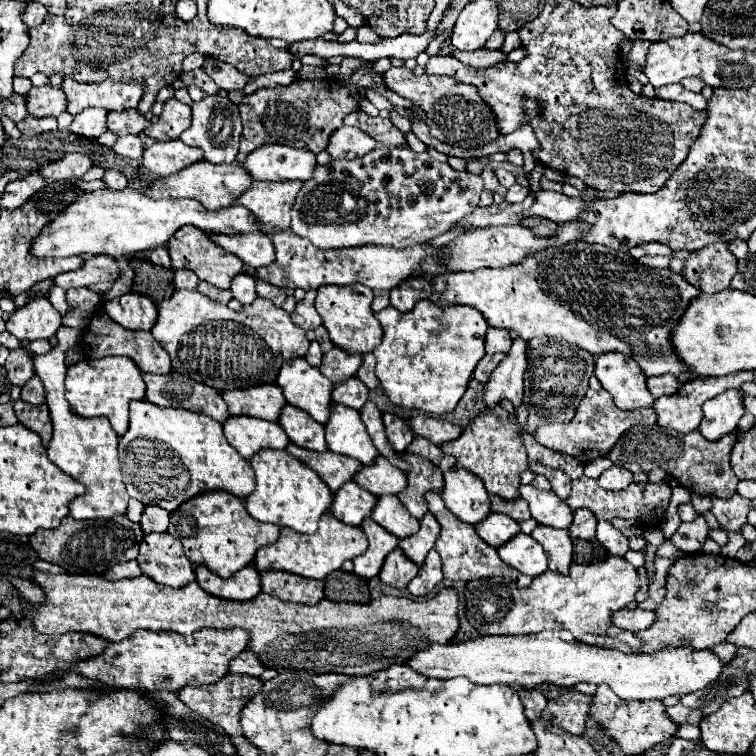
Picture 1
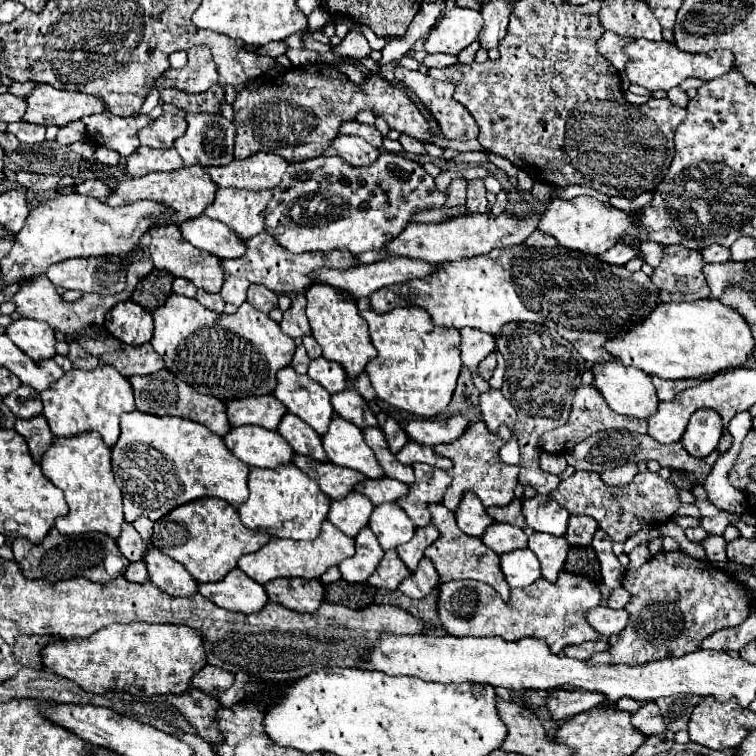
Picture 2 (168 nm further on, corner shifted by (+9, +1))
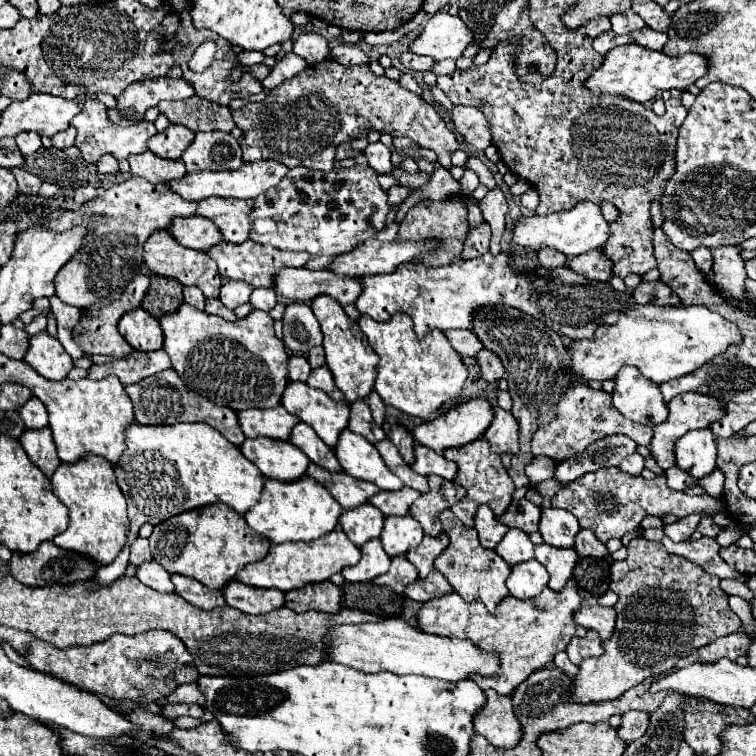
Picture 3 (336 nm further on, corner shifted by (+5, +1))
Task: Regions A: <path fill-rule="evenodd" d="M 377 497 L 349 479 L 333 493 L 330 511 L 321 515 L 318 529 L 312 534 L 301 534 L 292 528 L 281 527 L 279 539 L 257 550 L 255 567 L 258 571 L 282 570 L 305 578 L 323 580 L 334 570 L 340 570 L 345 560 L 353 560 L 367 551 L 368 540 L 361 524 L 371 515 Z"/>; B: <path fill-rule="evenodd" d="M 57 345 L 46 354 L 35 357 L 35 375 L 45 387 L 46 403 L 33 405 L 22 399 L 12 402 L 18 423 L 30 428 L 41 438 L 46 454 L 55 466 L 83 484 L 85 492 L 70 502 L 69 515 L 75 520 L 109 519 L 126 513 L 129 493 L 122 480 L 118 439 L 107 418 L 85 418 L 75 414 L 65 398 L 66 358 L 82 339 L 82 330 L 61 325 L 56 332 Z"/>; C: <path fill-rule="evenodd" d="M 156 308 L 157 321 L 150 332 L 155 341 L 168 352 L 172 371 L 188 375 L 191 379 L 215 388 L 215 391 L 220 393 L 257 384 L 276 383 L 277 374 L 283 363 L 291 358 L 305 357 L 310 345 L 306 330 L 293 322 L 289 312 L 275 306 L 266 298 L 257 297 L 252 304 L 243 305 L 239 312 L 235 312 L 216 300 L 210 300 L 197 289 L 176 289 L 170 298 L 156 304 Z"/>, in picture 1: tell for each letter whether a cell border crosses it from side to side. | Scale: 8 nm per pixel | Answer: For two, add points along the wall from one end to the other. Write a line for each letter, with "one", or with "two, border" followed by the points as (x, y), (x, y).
A: two, border (330, 510), (342, 521), (359, 527)
B: two, border (46, 402), (51, 423), (51, 436), (48, 444), (45, 446)
C: one

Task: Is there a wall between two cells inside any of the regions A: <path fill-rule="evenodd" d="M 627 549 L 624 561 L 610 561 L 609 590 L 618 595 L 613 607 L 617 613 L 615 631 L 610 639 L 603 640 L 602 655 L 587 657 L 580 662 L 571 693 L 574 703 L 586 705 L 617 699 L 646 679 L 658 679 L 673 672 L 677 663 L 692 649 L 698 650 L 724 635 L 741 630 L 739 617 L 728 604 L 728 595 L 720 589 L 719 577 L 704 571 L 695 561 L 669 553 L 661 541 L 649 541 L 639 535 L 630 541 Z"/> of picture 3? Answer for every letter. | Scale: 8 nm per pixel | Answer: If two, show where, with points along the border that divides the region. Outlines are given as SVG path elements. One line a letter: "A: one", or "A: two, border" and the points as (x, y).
A: one

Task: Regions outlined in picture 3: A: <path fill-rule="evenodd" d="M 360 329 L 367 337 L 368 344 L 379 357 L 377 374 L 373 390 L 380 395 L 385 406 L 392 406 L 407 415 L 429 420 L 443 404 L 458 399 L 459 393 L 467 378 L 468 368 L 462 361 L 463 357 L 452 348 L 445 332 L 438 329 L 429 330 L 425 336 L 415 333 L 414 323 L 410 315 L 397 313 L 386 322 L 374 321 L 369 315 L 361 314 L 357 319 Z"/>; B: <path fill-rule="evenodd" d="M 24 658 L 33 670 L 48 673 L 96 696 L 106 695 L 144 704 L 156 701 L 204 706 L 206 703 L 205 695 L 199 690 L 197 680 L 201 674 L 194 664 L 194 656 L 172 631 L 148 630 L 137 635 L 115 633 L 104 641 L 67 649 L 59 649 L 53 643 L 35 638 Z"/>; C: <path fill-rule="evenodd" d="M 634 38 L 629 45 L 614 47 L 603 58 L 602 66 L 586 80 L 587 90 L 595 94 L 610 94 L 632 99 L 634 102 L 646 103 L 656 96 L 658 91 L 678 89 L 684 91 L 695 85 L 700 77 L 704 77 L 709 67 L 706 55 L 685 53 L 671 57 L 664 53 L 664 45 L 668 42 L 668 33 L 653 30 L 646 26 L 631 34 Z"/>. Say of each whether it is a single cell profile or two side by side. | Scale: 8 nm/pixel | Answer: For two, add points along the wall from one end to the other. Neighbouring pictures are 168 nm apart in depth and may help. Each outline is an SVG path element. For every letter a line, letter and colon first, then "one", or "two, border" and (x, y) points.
A: one
B: two, border (196, 682), (183, 682), (179, 684), (164, 701)
C: two, border (634, 42), (648, 46), (662, 50)

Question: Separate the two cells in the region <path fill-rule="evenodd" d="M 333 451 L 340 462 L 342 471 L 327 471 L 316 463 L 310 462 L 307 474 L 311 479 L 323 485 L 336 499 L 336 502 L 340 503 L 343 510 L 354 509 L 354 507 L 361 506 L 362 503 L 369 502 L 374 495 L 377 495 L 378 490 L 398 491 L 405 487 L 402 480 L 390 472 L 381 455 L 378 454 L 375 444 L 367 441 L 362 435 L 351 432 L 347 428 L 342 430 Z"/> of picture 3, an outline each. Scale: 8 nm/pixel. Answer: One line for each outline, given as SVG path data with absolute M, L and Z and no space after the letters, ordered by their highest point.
M347 428L342 430L333 451L345 474L374 483L379 490L398 491L405 487L402 480L390 472L375 444L362 435Z
M310 462L307 474L311 479L323 485L336 502L340 503L343 510L354 509L362 503L369 502L379 490L374 483L355 479L352 475L345 474L344 471L327 471L316 463Z

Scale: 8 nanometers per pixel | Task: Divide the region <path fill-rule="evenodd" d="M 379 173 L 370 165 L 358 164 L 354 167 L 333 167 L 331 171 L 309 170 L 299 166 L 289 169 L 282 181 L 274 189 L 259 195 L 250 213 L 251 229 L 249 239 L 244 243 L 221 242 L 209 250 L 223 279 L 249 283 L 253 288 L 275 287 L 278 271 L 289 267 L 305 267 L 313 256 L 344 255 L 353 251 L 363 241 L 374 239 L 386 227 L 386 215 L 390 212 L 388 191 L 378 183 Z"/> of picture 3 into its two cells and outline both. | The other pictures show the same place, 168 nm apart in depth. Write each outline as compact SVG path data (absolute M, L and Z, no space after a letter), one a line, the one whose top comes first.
M370 165L354 167L333 167L331 171L309 170L299 166L289 169L274 189L259 195L250 213L251 229L249 239L262 245L288 252L306 252L312 256L344 255L353 251L363 241L374 239L386 227L386 215L390 212L388 191L378 183L379 173Z
M250 239L239 244L221 242L218 246L209 250L209 255L217 263L221 278L249 283L253 288L275 287L275 276L278 271L286 270L289 267L305 267L306 263L313 257L306 252L282 251L271 247L271 245L255 243Z

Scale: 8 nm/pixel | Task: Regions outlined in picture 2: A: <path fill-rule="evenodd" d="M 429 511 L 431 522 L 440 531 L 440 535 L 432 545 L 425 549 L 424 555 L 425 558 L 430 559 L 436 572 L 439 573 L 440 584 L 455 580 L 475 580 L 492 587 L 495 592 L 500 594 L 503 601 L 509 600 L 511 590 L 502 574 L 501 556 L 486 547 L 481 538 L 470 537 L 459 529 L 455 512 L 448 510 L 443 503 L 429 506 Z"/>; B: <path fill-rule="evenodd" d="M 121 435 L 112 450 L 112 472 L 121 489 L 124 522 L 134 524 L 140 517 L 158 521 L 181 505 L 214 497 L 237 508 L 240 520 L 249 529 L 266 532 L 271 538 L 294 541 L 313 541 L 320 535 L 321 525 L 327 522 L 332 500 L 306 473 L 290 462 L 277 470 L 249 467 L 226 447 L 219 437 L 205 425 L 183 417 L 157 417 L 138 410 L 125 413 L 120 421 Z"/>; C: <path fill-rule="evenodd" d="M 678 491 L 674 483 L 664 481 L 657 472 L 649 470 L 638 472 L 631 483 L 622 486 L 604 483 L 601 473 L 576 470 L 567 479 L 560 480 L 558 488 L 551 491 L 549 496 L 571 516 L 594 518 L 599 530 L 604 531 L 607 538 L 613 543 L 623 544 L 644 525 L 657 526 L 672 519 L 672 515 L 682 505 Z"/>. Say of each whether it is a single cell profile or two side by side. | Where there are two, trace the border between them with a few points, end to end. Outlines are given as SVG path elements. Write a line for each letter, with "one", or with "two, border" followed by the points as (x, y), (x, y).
A: one
B: two, border (250, 467), (247, 476), (247, 498), (236, 507)
C: one

